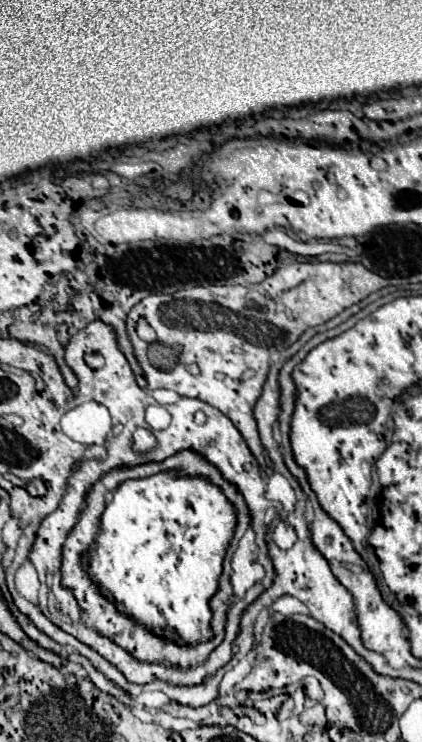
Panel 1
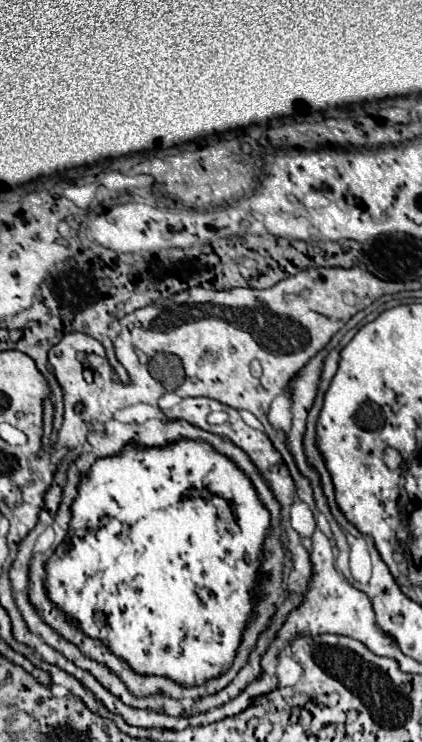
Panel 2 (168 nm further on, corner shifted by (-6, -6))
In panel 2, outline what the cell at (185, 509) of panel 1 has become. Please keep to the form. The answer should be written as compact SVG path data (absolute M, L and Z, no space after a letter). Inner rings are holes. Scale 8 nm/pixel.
M179 440L173 446L149 448L149 450L127 446L121 454L113 458L101 458L91 466L87 478L79 486L79 496L73 502L71 510L73 510L73 518L71 518L67 540L57 548L57 552L51 556L47 564L49 598L55 604L59 604L59 608L69 618L77 620L87 636L103 640L117 656L127 660L135 672L169 676L185 686L203 684L205 680L225 672L233 662L235 650L241 642L241 632L251 616L253 580L261 562L261 546L269 530L269 512L259 502L257 494L251 492L249 478L227 456L215 452L207 442Z

